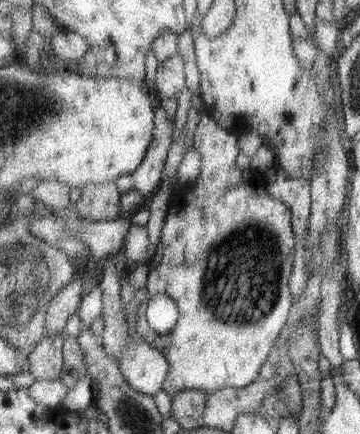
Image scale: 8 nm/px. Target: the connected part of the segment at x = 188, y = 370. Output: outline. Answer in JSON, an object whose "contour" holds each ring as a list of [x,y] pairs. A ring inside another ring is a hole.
{"contour":[[[206,111],[201,112],[201,119],[195,129],[194,147],[202,155],[202,170],[200,176],[196,180],[190,180],[190,182],[182,182],[177,170],[178,180],[174,185],[170,194],[170,210],[168,210],[168,216],[164,227],[162,227],[161,240],[156,254],[152,258],[150,265],[148,266],[148,277],[146,289],[146,302],[142,302],[137,309],[135,318],[135,332],[141,336],[144,341],[159,348],[164,355],[170,360],[170,371],[167,382],[164,384],[164,391],[173,399],[178,392],[184,390],[202,390],[204,394],[212,395],[218,390],[224,388],[246,388],[250,384],[253,384],[258,380],[260,376],[260,370],[262,366],[266,364],[266,360],[270,360],[271,353],[274,351],[274,343],[278,342],[278,336],[282,332],[282,328],[286,326],[288,318],[290,318],[290,308],[292,308],[293,298],[292,292],[290,292],[290,274],[292,274],[292,268],[294,268],[294,246],[296,246],[296,236],[292,232],[292,222],[294,219],[291,208],[282,200],[272,197],[268,193],[267,179],[264,180],[264,176],[254,171],[252,168],[242,169],[240,166],[236,166],[236,158],[241,153],[239,146],[239,131],[232,132],[231,130],[224,128],[222,125],[216,122],[214,117],[210,116]],[[158,294],[167,294],[172,297],[178,303],[180,307],[180,320],[176,324],[176,328],[170,332],[170,334],[158,334],[156,330],[152,330],[149,326],[146,310],[148,307],[147,300],[154,298]]]}

